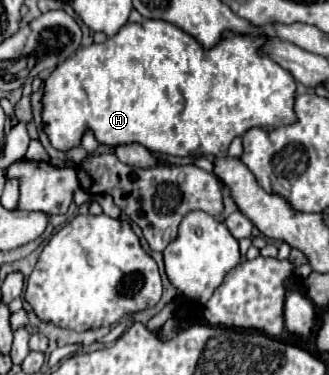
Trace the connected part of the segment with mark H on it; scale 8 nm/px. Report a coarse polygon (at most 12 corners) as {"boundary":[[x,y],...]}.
{"boundary":[[159,19],[45,81],[43,131],[163,157],[295,123],[265,35]]}

